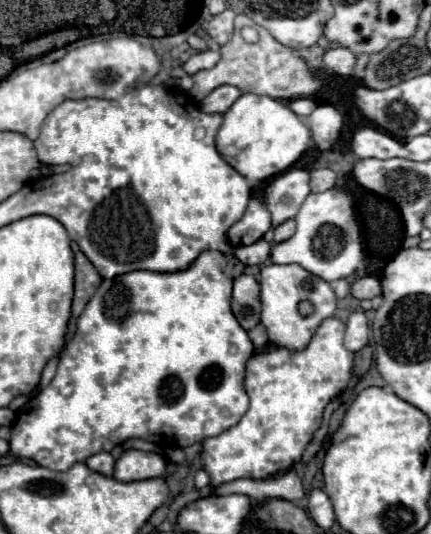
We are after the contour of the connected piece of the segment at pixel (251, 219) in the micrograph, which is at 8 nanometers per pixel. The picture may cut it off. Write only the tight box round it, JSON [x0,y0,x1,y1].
[228,199,270,247]

